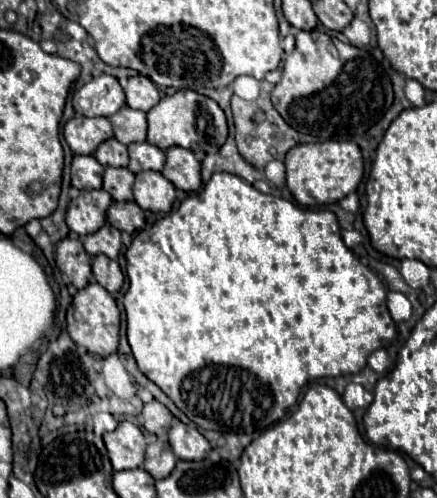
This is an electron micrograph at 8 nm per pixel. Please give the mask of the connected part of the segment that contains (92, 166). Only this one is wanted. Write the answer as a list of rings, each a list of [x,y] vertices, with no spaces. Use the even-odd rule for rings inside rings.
[[[74,155],[72,185],[76,189],[100,189],[104,167],[92,155]]]

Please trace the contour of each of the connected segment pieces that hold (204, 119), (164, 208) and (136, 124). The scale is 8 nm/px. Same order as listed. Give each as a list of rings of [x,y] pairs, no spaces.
[[[180,89],[170,97],[164,97],[158,105],[148,111],[148,143],[170,149],[170,147],[184,147],[190,151],[204,151],[214,153],[218,151],[228,135],[226,115],[218,107],[216,101],[204,97],[192,89]]]
[[[140,171],[134,183],[134,199],[146,211],[168,213],[176,199],[176,187],[158,171]]]
[[[122,107],[116,115],[110,117],[112,127],[114,127],[114,137],[124,143],[136,143],[136,141],[146,141],[146,113],[136,111],[130,107]]]

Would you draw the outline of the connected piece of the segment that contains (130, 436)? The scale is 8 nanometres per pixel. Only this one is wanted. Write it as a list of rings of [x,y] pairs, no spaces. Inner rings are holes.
[[[122,421],[112,433],[104,435],[104,443],[114,471],[142,467],[146,441],[134,423]]]

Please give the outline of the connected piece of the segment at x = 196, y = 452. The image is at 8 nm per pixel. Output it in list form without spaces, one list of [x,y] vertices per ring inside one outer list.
[[[176,423],[170,429],[170,445],[178,459],[184,461],[202,461],[210,453],[210,443],[204,435],[200,435],[198,429],[188,427],[184,423]]]

